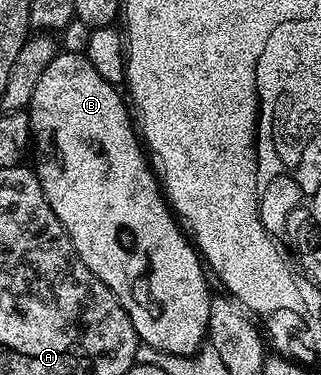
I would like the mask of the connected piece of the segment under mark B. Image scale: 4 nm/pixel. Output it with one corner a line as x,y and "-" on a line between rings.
63,50
57,51
56,57
50,62
50,66
46,66
46,70
42,70
42,74
34,86
34,98
28,103
26,109
30,118
30,126
32,127
34,152
35,155
36,152
40,155
40,161
34,164
34,171
38,179
40,179
40,185
50,210
54,210
58,222
62,222
62,226
66,230
66,234
70,238
78,258
82,258
82,262
86,262
86,270
90,270
90,274
94,274
111,290
114,298
118,298
122,310
126,310
130,322
134,322
134,330
137,337
143,343
175,356
195,356
205,343
208,334
208,323
210,322
210,302
212,296
210,291
208,292
208,280
204,277
206,268
202,263
199,251
193,247
189,237
182,231
181,225
178,223
177,217
174,215
173,209
162,191
161,181
158,179
157,173
154,171
145,149
142,147
141,137
134,127
134,120
130,115
129,105
126,103
126,100
126,105
124,105
123,98
116,92
119,92
117,85
106,82
106,78
102,78
102,74
98,74
98,70
94,70
94,66
90,66
87,56
70,54

